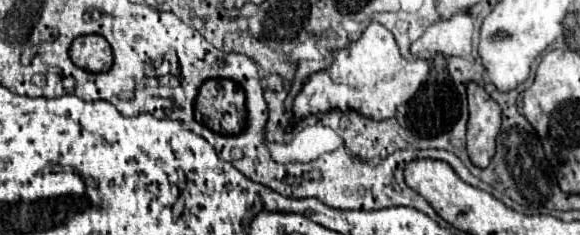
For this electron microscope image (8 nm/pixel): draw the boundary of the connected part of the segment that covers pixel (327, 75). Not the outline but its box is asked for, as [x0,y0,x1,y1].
[293,20,429,124]

